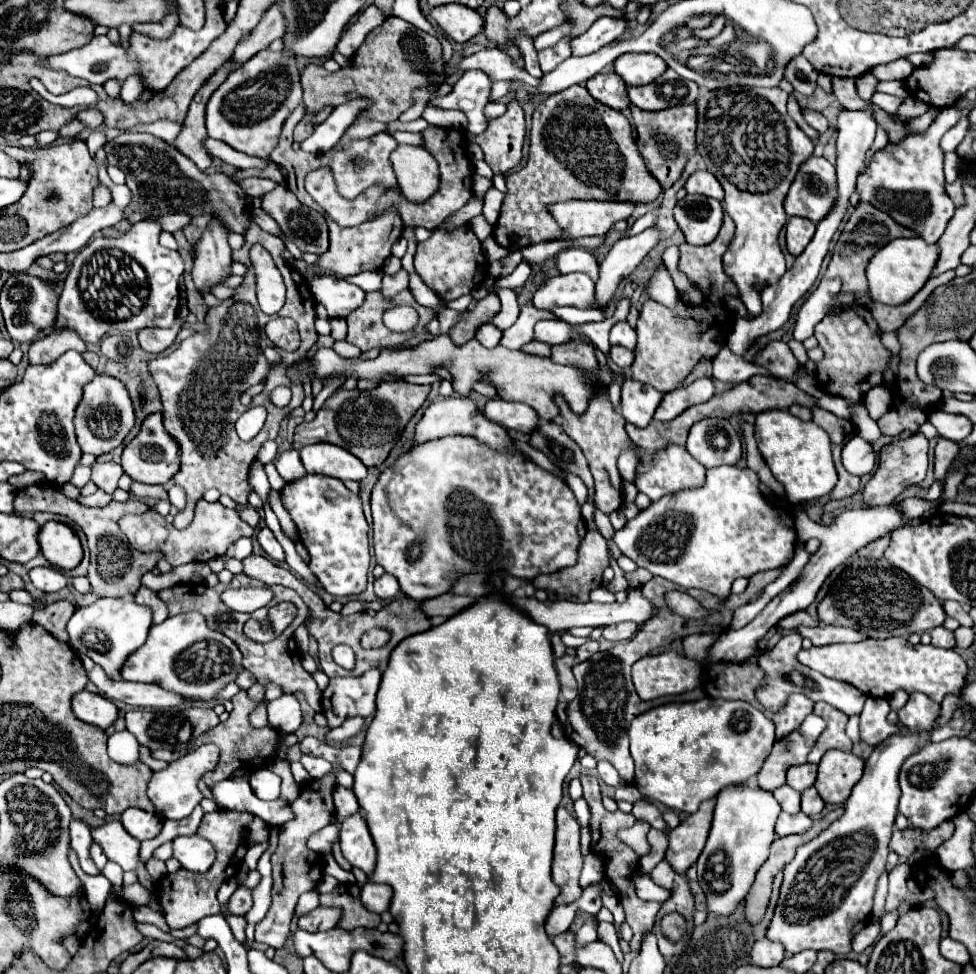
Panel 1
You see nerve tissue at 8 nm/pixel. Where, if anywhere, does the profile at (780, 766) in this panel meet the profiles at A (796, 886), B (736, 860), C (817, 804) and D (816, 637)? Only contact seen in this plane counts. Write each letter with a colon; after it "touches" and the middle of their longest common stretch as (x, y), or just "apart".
A: apart
B: touches (762, 788)
C: apart
D: apart

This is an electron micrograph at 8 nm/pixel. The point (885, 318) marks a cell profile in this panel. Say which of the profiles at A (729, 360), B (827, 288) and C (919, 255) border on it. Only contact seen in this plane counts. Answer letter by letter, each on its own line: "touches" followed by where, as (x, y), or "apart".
A: apart
B: apart
C: touches (902, 302)

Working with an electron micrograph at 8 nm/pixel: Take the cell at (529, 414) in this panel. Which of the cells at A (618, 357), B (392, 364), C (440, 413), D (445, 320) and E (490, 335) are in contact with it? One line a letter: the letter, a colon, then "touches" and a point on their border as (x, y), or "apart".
A: apart
B: touches (522, 402)
C: touches (491, 420)
D: apart
E: apart

